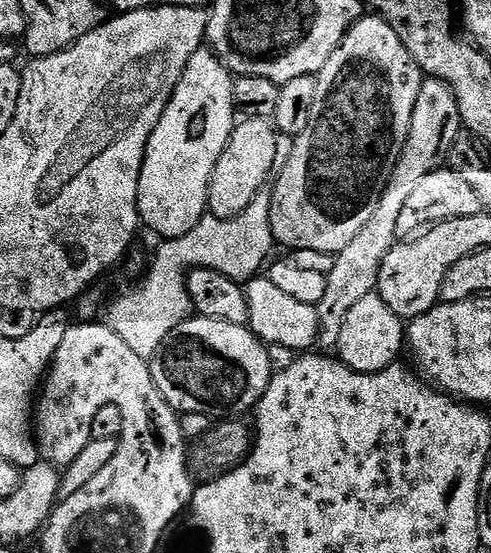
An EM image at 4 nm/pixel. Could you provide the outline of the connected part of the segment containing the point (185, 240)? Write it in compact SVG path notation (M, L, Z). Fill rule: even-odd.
M264 188L257 192L253 204L236 218L215 218L209 212L185 236L168 238L163 247L155 254L155 263L151 271L143 278L143 283L136 290L127 290L107 310L106 325L110 326L137 356L152 359L159 350L159 345L183 322L184 315L179 314L175 302L155 302L155 290L159 294L180 294L185 290L187 271L197 268L213 268L234 282L240 284L256 277L268 265L272 257L271 246L276 245L271 231L271 191Z

